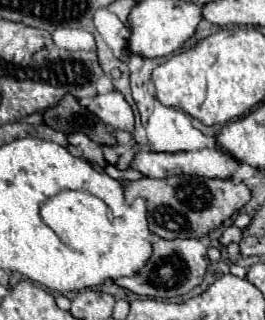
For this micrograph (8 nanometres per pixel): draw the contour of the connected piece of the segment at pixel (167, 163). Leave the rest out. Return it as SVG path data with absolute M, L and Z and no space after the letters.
M200 149L200 151L178 151L178 153L156 153L156 151L136 151L130 169L140 171L144 177L170 177L170 175L200 175L228 179L236 171L238 163L230 159L220 149Z

